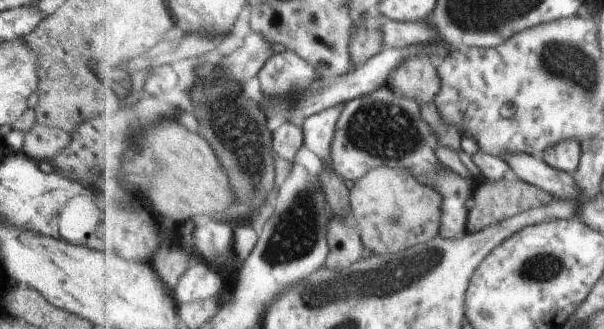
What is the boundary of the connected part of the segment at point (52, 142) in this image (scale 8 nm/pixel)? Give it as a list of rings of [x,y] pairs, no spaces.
[[[34,124],[23,136],[20,151],[36,162],[49,161],[68,142],[69,135],[60,128],[47,128]]]

